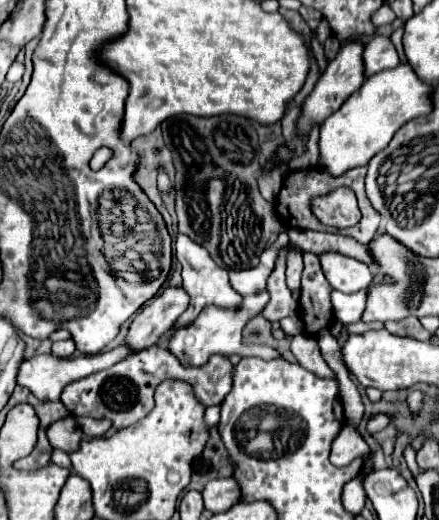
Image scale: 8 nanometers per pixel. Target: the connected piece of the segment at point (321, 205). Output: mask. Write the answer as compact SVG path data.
M337 188L323 198L313 200L315 216L333 228L349 228L361 220L357 198L351 188Z

